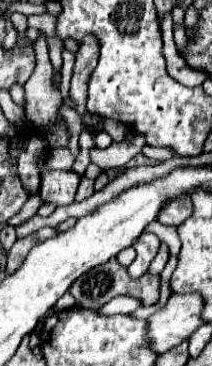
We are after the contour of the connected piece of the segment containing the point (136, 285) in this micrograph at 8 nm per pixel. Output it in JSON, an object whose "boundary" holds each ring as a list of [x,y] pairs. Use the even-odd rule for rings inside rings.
{"boundary":[[[108,260],[106,264],[102,264],[100,268],[92,268],[86,276],[80,276],[72,288],[70,288],[72,296],[76,298],[76,302],[84,308],[100,308],[102,304],[106,304],[108,300],[116,298],[116,296],[134,296],[136,300],[140,300],[142,306],[152,306],[158,302],[160,298],[160,277],[159,275],[150,275],[149,272],[146,272],[142,278],[138,280],[130,280],[128,276],[128,270],[124,266],[120,266],[116,260]],[[152,290],[152,292],[150,292]]]}

